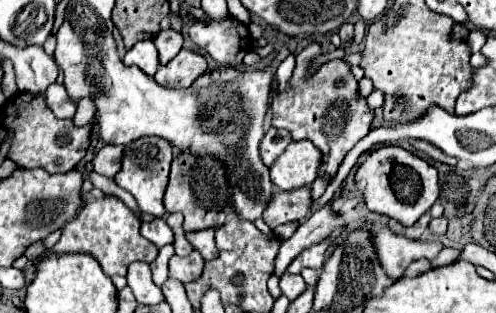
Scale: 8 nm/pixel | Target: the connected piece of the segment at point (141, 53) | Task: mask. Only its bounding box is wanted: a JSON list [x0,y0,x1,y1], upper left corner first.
[124,39,160,75]

